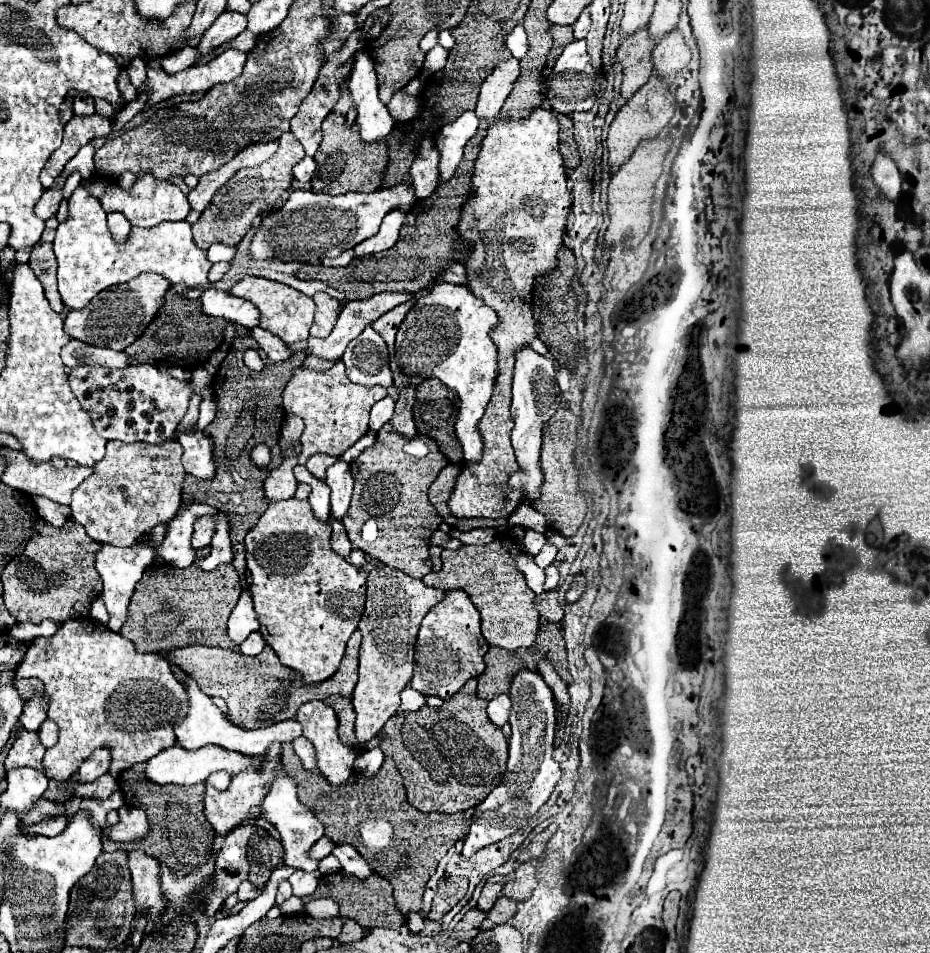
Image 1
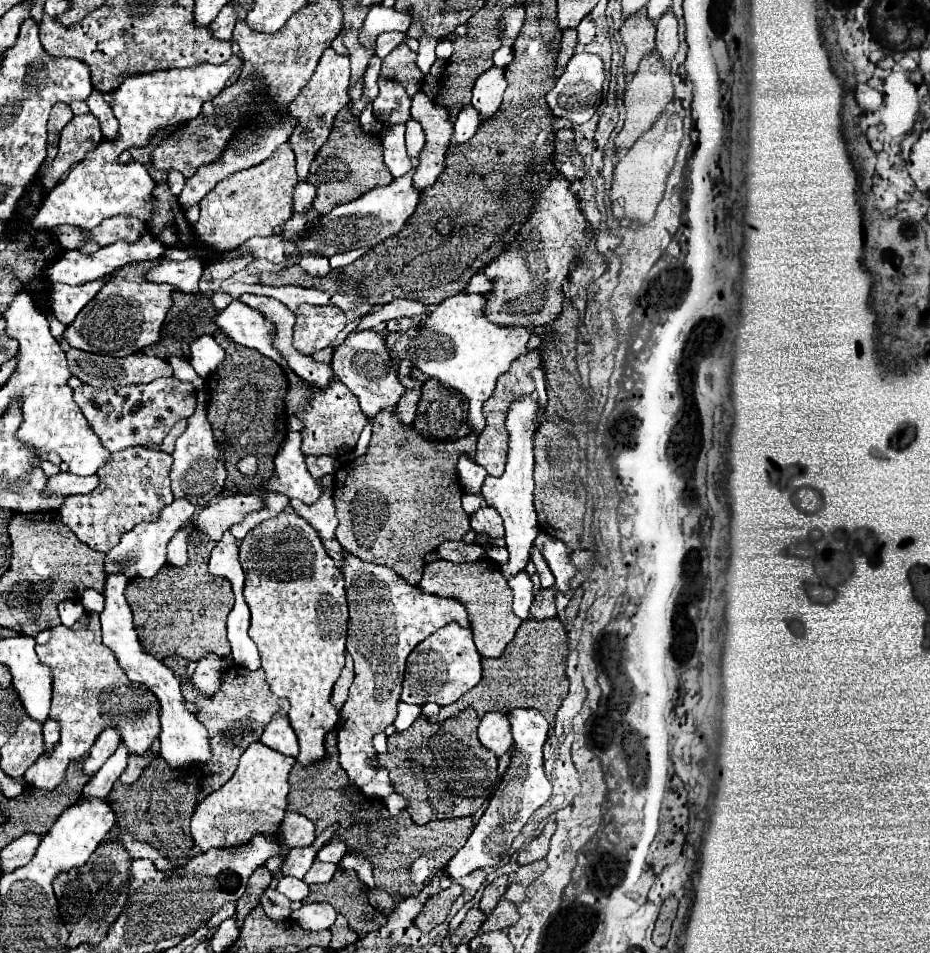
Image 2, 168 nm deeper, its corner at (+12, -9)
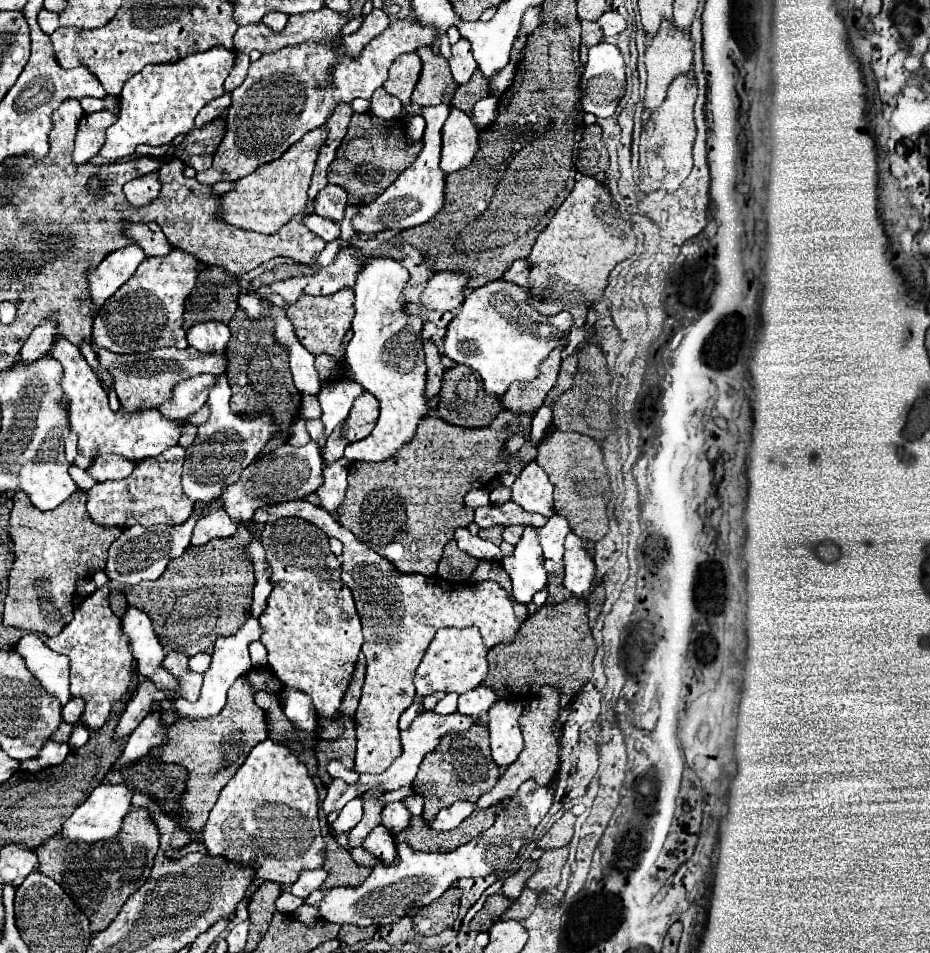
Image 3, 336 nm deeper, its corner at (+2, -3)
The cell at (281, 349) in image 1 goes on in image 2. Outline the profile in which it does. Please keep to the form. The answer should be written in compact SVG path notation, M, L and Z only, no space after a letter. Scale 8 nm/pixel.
M284 371L286 379L288 379L288 391L284 395L284 403L286 409L298 409L304 407L304 411L294 413L294 417L298 417L304 423L304 429L300 431L302 435L302 453L306 457L320 457L320 455L330 455L330 457L342 457L352 453L364 425L368 423L368 417L364 415L364 411L358 405L358 397L348 391L348 387L344 387L338 379L330 379L330 383L326 387L312 387L310 383L302 381L294 371Z

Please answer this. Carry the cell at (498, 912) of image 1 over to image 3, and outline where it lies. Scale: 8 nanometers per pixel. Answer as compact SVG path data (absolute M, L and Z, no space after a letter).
M524 887L524 889L522 889L522 895L502 913L502 921L508 921L508 919L524 921L524 919L528 919L530 913L534 911L536 899L538 899L538 891Z

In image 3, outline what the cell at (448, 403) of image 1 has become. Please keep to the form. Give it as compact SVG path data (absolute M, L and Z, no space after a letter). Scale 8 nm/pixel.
M454 365L446 369L444 379L442 379L442 391L440 391L440 401L436 407L436 415L444 419L446 423L452 425L462 425L462 427L488 427L492 419L504 409L502 399L498 395L490 395L484 391L480 375L466 367L466 365Z

